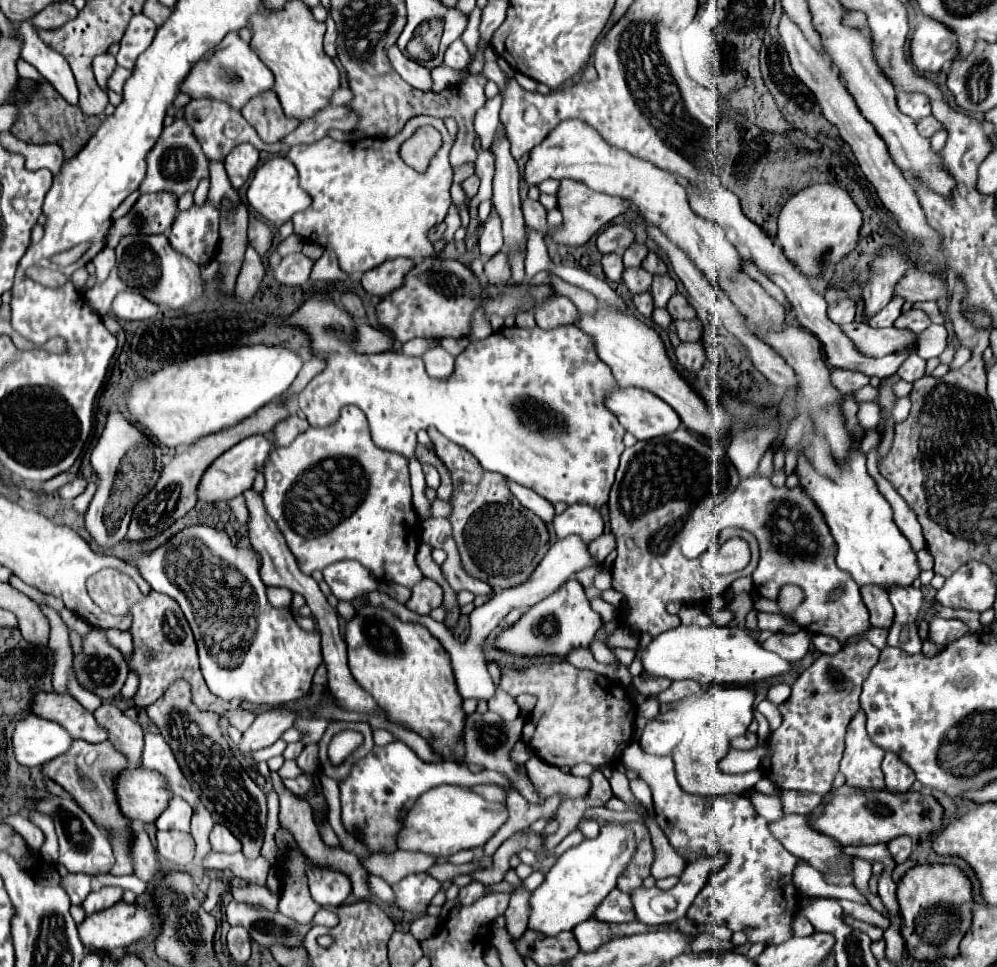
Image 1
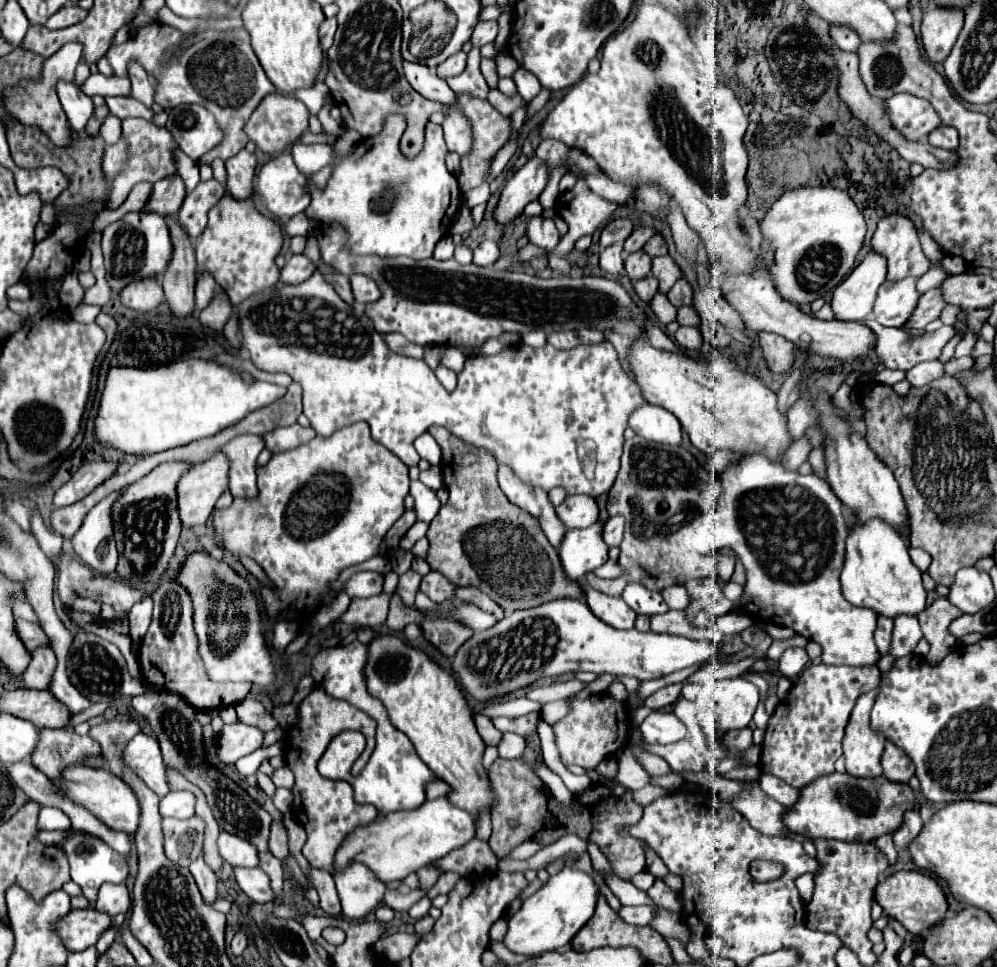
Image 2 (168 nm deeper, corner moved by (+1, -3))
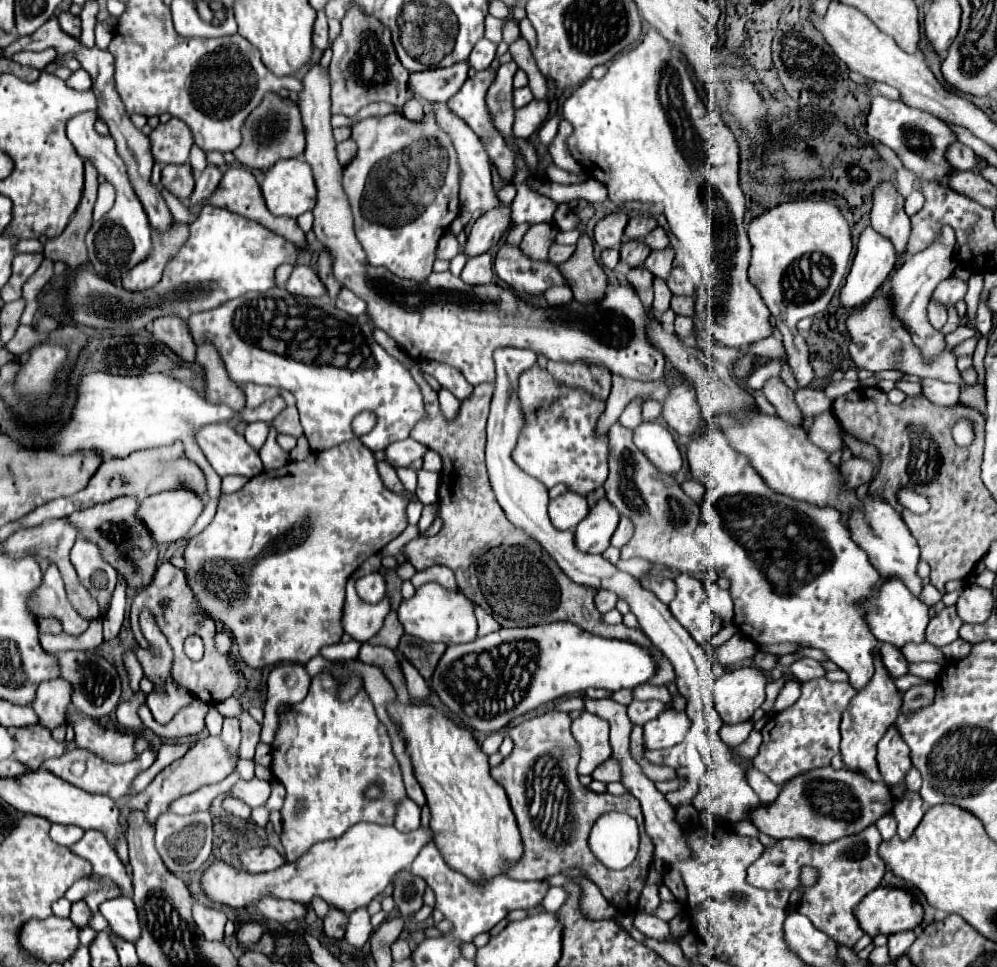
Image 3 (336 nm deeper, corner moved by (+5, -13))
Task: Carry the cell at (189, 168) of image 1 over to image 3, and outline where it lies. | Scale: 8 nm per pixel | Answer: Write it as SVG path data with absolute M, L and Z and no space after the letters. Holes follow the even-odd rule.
M104 182L98 186L98 200L96 200L96 206L94 206L94 220L100 220L114 204L114 198L116 198L116 192L114 192L114 186Z

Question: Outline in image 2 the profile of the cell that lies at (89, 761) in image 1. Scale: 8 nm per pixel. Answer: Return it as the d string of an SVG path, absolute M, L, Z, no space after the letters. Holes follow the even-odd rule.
M70 728L42 730L40 744L32 754L32 764L50 780L60 780L66 766L82 766L90 756L100 756L102 748L90 736L78 736Z

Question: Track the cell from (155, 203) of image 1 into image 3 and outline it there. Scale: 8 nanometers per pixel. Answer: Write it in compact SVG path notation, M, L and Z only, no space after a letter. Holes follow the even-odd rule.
M190 164L182 166L164 166L162 184L180 200L188 198L194 190L194 174Z

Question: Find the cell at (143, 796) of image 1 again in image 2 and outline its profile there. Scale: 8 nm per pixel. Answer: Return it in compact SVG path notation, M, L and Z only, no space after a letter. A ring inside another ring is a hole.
M70 766L62 774L60 788L66 792L66 796L70 796L76 804L88 808L94 816L98 816L98 820L102 820L110 828L128 832L130 836L138 830L138 820L140 820L138 796L134 796L134 790L124 780L108 772L108 768L96 770L90 766L78 766L78 768Z

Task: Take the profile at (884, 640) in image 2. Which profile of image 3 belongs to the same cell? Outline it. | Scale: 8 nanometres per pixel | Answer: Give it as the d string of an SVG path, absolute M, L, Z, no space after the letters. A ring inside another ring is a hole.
M880 644L880 656L884 666L888 668L888 672L892 674L892 678L900 678L904 674L908 674L908 660L904 658L904 654L888 644Z

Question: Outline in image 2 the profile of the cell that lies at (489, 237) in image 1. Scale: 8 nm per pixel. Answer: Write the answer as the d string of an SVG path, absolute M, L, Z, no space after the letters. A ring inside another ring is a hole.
M484 240L476 250L474 250L474 264L476 266L490 266L498 260L498 244L492 240Z

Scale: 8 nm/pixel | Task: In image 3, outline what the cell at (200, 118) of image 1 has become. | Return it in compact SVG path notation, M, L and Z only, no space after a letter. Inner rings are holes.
M172 118L166 124L158 124L150 138L150 152L154 154L156 162L162 164L184 164L188 162L190 146L194 144L190 128L178 120Z

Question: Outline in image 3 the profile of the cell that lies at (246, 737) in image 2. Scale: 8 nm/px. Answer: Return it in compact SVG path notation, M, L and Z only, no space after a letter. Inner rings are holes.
M208 736L208 738L198 740L194 744L194 748L190 748L190 752L184 758L172 762L162 772L158 772L158 776L152 780L152 784L144 792L132 796L130 800L126 800L122 804L122 808L120 808L122 810L122 830L126 832L126 828L128 828L130 810L140 810L144 814L146 822L150 822L150 826L154 826L156 818L170 808L170 802L174 802L176 798L184 796L184 794L190 794L190 792L198 790L200 786L220 782L232 770L234 770L234 762L230 760L230 752L224 748L224 744L222 744L222 740L218 736Z

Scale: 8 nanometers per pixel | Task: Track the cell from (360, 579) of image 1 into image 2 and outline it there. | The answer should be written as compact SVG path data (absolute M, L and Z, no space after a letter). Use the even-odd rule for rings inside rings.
M356 572L344 582L344 592L350 598L370 598L382 592L384 576L378 572Z

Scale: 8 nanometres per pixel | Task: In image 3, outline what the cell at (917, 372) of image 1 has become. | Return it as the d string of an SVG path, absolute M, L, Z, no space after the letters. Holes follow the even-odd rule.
M922 380L922 386L924 386L924 396L938 404L938 406L954 406L958 404L958 398L960 398L960 388L950 384L950 382L942 382L942 380Z

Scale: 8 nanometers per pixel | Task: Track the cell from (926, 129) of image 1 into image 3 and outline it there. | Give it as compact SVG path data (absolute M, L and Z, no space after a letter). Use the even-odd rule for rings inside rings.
M954 142L954 144L948 148L946 160L948 160L956 170L962 170L962 172L966 172L966 170L976 170L976 166L978 166L978 162L980 162L978 154L976 154L972 148L968 148L968 146L960 144L960 142Z

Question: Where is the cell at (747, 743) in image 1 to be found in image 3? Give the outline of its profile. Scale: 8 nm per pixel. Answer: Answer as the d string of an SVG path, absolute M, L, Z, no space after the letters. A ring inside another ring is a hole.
M750 721L740 722L740 724L734 724L734 726L722 726L720 728L720 738L722 742L726 742L730 748L734 746L740 746L744 740L746 740L753 729L753 725Z

